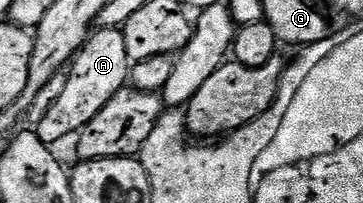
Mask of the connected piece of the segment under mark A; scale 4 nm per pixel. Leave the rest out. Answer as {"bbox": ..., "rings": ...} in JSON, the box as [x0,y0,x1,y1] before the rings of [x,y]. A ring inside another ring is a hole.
{"bbox":[36,28,132,144],"rings":[[[101,28],[93,31],[75,56],[65,82],[54,104],[41,118],[36,131],[45,144],[51,144],[66,134],[80,132],[129,83],[132,61],[127,56],[121,29]]]}

